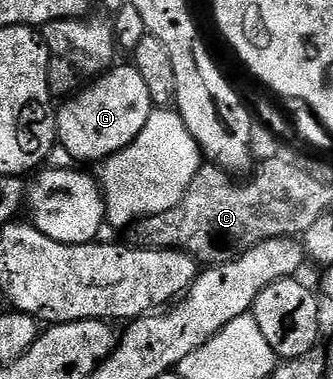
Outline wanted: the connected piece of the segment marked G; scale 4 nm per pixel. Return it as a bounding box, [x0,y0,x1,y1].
[56,64,155,164]

